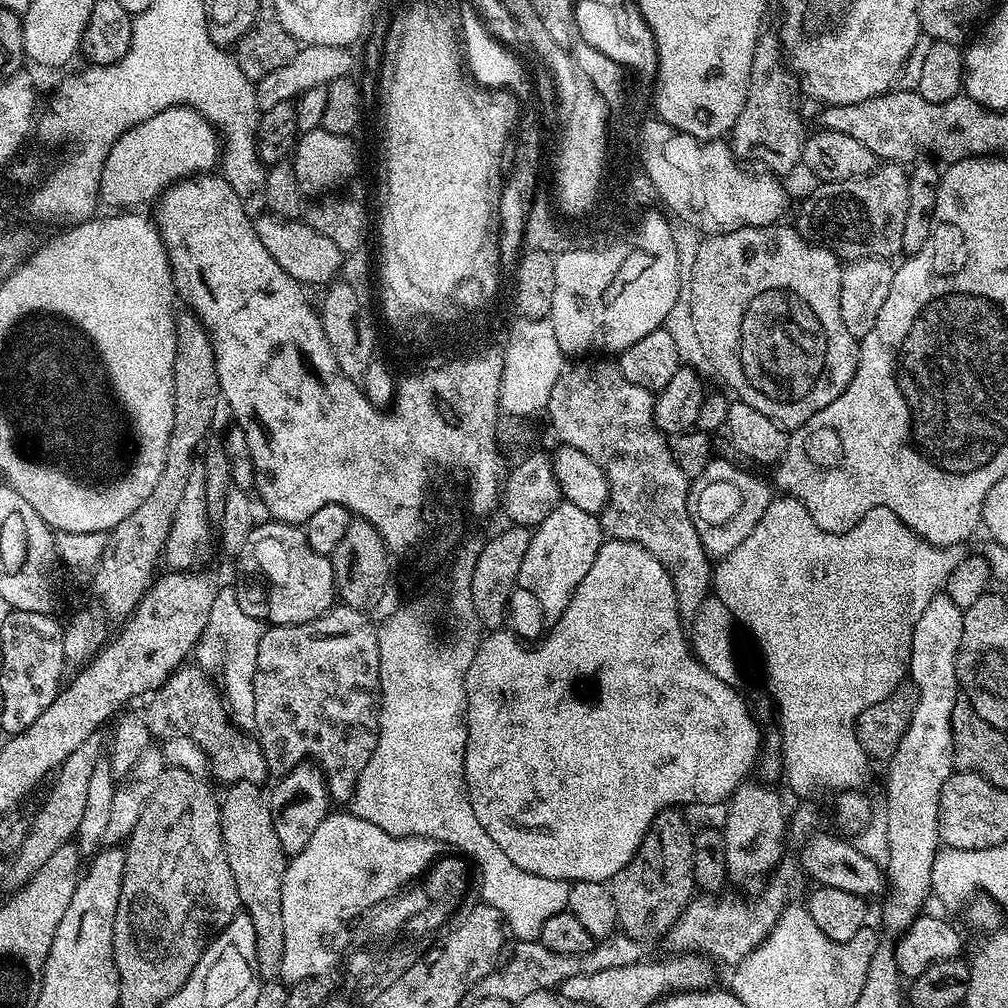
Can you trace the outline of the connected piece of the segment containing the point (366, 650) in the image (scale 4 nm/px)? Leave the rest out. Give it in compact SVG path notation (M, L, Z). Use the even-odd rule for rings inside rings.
M333 606L309 624L265 627L262 642L258 642L258 666L254 670L254 732L264 751L268 771L279 778L299 764L311 762L324 771L324 783L333 801L351 801L380 732L378 634L377 625L368 619L367 612Z

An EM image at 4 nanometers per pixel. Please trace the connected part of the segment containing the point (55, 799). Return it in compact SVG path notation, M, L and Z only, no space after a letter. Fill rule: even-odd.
M99 735L86 738L66 762L62 762L54 779L51 781L52 789L48 792L48 797L44 800L44 805L36 814L36 821L31 821L25 841L13 856L11 863L8 865L7 883L23 886L28 883L28 879L42 866L49 858L54 858L54 850L58 850L63 844L69 843L75 837L78 826L82 822L82 813L86 811L86 794L90 787L90 776L94 766L102 759L103 750L106 744L100 741ZM56 779L56 781L54 781Z

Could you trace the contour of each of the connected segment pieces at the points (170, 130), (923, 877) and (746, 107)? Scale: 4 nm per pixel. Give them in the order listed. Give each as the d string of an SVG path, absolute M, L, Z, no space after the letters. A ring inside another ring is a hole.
M176 105L160 111L152 118L143 120L130 130L122 133L107 154L102 168L102 178L99 180L101 203L112 206L114 210L136 208L146 202L153 203L164 194L173 184L189 179L194 174L206 174L220 160L219 133L200 112L184 105Z
M937 594L930 598L930 606L922 610L922 618L914 626L910 650L910 683L918 690L914 718L898 750L894 750L888 768L888 825L884 836L888 839L886 863L887 892L880 920L892 938L903 936L925 911L924 903L933 895L931 870L941 849L938 830L938 802L946 778L954 771L952 763L952 715L958 695L956 659L962 638L964 609L948 597ZM888 896L888 897L887 897Z
M761 35L756 42L748 93L732 127L730 147L737 157L749 156L752 160L761 160L769 173L783 174L801 163L806 131L800 125L800 116L796 113L797 81L786 63L781 41L775 35L772 36Z

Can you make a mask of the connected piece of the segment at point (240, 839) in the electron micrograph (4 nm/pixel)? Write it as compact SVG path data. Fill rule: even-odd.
M250 782L231 785L220 800L220 829L234 886L238 886L243 911L248 911L247 923L256 936L256 971L261 981L272 982L279 977L284 953L282 878L289 857L284 855L282 842L278 842L269 801L260 791L261 785Z

